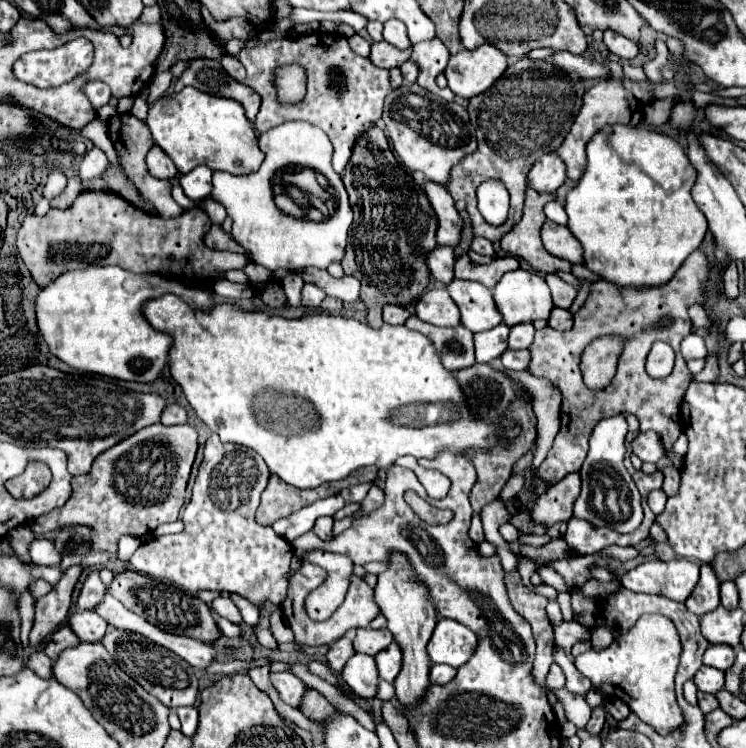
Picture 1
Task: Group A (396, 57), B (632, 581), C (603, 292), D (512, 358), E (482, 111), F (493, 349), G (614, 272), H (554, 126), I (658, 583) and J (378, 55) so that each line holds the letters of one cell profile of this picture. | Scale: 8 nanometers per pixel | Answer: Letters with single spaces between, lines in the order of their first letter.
A J
B I
C
D
E H
F
G

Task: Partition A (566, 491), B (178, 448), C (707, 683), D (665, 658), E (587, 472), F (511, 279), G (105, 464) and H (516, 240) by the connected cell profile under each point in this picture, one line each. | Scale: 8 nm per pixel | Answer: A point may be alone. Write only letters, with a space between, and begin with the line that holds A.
A
B G
C
D
E
F
H

